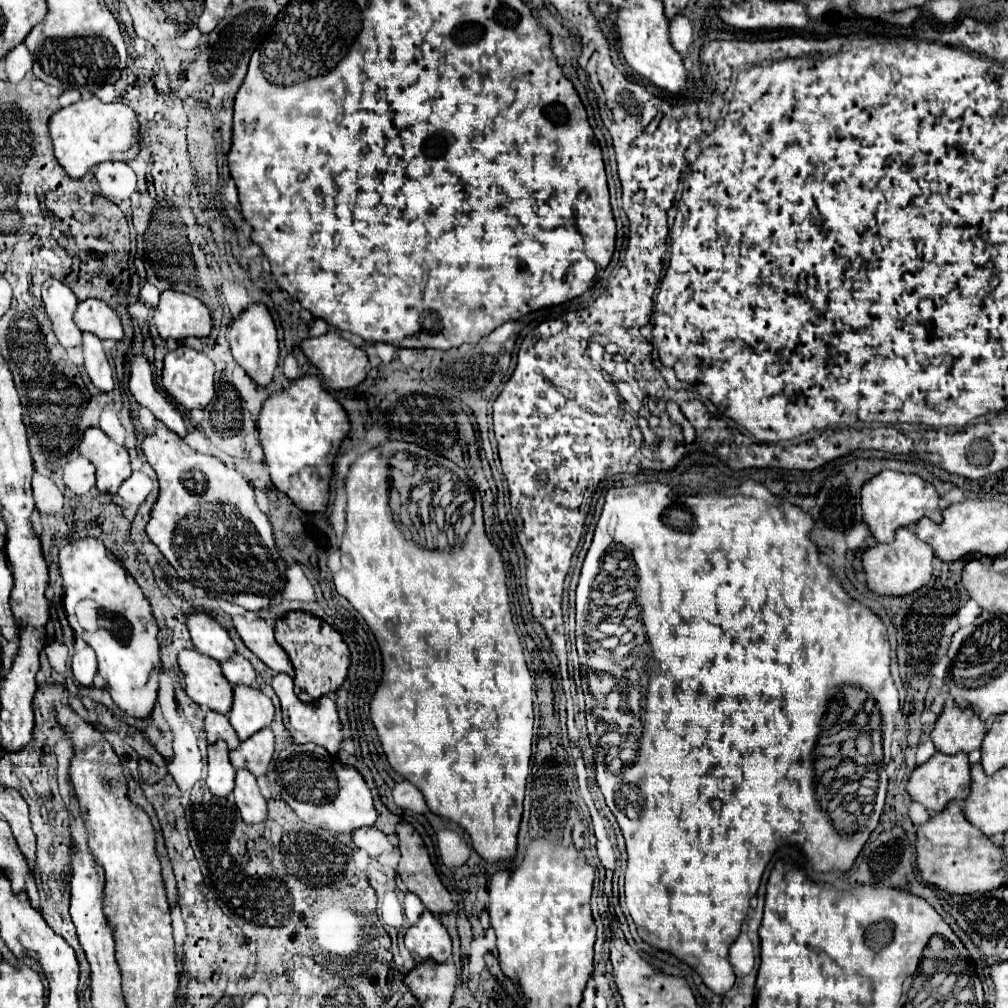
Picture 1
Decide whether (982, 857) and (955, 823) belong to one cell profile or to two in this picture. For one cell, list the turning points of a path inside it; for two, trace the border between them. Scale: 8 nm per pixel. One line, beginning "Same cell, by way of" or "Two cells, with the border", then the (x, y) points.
Same cell, by way of (972, 839)

